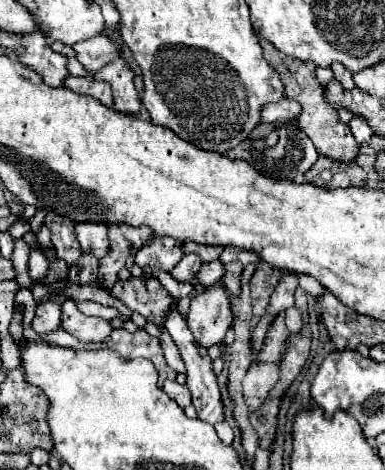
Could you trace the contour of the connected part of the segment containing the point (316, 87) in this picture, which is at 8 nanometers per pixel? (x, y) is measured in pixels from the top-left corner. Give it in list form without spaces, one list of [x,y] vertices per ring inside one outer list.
[[[259,37],[259,43],[263,47],[263,55],[269,61],[269,65],[281,75],[281,81],[285,85],[285,97],[297,99],[301,103],[303,111],[299,115],[299,127],[315,143],[319,155],[325,155],[325,157],[329,157],[333,161],[339,161],[339,163],[353,163],[353,160],[359,153],[359,144],[351,135],[349,125],[341,123],[339,117],[337,117],[337,111],[325,101],[323,87],[315,79],[315,63],[307,63],[307,61],[299,61],[299,59],[287,57],[281,51],[277,51],[275,47],[271,47],[271,43],[267,43],[261,37]]]

